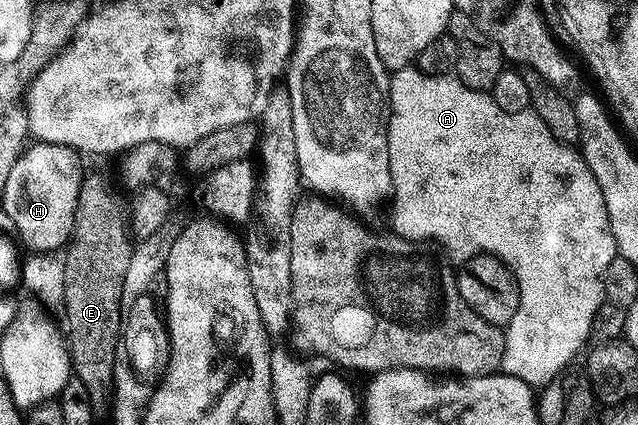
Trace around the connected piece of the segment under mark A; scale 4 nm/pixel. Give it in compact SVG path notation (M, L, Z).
M408 66L405 68L394 69L389 76L391 82L391 98L389 101L389 115L387 117L387 137L389 138L389 170L391 171L391 196L393 199L391 204L391 224L396 233L405 237L405 239L412 242L423 242L419 240L436 240L439 244L444 244L453 255L456 256L459 262L468 260L470 256L476 256L481 252L489 252L492 255L496 255L500 260L503 260L509 267L511 272L515 275L515 280L519 284L519 305L517 306L517 314L513 314L513 318L509 323L505 325L505 335L507 341L505 342L505 354L503 355L502 371L508 376L513 378L521 378L521 382L530 384L532 389L542 390L542 388L548 384L554 376L558 376L560 372L564 371L568 367L567 364L579 351L584 351L583 343L587 340L587 335L591 332L591 323L595 320L595 315L599 312L599 307L605 304L605 293L603 291L603 274L607 269L609 262L617 254L615 246L615 239L611 233L611 227L609 226L609 218L607 217L607 211L605 210L605 200L601 194L601 188L597 186L597 178L593 178L593 174L589 170L589 166L584 162L582 155L572 145L564 144L563 141L558 140L554 134L549 130L549 126L545 126L543 119L537 115L534 110L528 110L525 112L506 112L501 110L501 106L497 106L497 102L487 92L478 92L472 88L466 88L464 84L460 82L454 75L448 74L445 76L430 76L421 71L418 66Z

